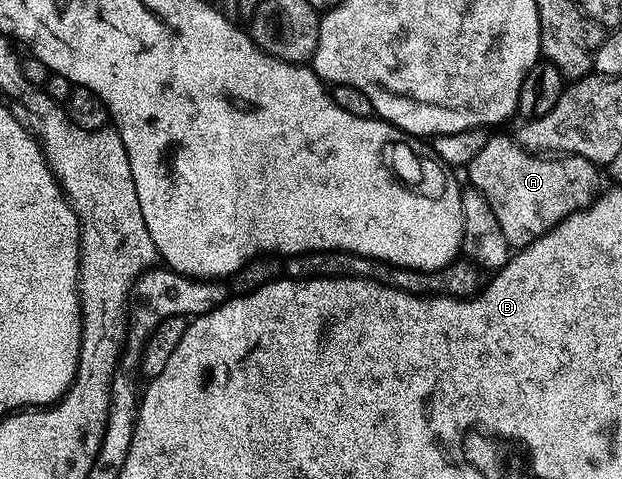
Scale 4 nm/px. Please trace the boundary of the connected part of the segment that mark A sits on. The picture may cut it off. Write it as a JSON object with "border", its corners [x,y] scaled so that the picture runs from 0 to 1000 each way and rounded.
{"border":[[[789,282],[780,296],[778,309],[752,347],[756,359],[754,390],[770,399],[783,415],[797,451],[804,480],[822,520],[847,518],[862,497],[881,489],[907,455],[913,455],[934,434],[945,434],[955,424],[963,407],[961,359],[963,344],[941,334],[931,326],[912,326],[908,322],[860,322],[846,315],[825,282],[794,284]]]}

